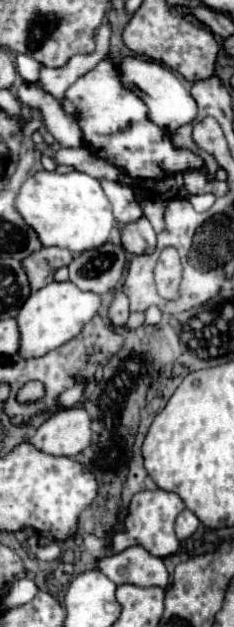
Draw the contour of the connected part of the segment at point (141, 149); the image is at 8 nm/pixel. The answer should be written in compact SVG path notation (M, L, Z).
M102 60L88 74L80 76L68 88L68 100L80 110L78 124L86 148L94 150L98 158L118 170L124 170L128 176L140 180L160 180L184 174L186 170L200 170L202 174L208 174L204 160L196 152L176 148L170 134L148 118L148 106L134 92L124 88L120 74L110 60Z

